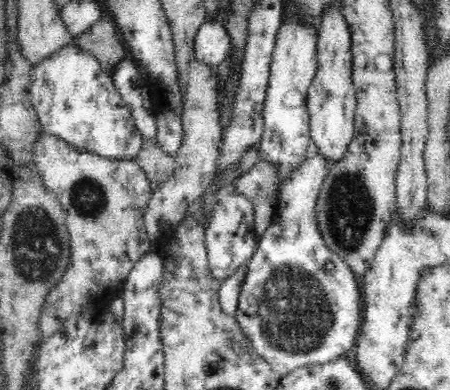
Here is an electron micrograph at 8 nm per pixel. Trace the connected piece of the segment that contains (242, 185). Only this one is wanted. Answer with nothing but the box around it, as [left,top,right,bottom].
[235,158,278,242]

